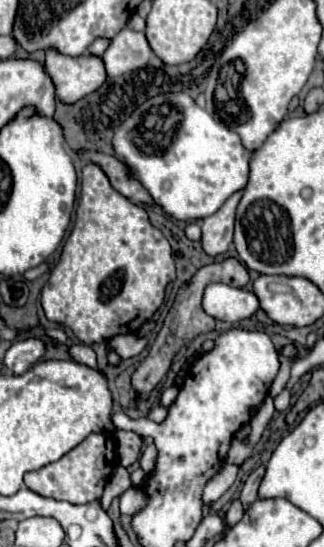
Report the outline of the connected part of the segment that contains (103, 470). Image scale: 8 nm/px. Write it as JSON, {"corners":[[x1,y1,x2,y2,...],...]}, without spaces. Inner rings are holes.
{"corners":[[100,432,100,434,90,434,82,444,72,448,58,462,46,464,44,468,34,472,26,472,24,482,32,492,40,496,66,500,72,504,88,504,100,500,104,486,112,476,114,468,116,468,116,440,110,434]]}

